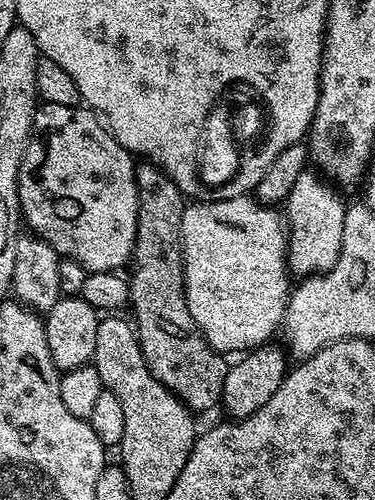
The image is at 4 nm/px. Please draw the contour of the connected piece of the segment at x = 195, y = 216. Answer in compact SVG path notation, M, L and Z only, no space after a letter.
M238 196L228 200L216 200L208 198L204 204L191 202L184 207L181 218L181 238L183 239L183 273L185 274L185 294L187 295L187 305L189 314L193 314L193 322L197 322L199 331L203 333L207 343L220 354L235 352L234 354L246 354L252 348L260 347L272 339L271 335L280 331L283 317L287 315L287 301L289 293L292 291L292 277L289 275L287 266L287 233L285 220L282 215L275 213L274 207L259 203L258 199L251 196Z

